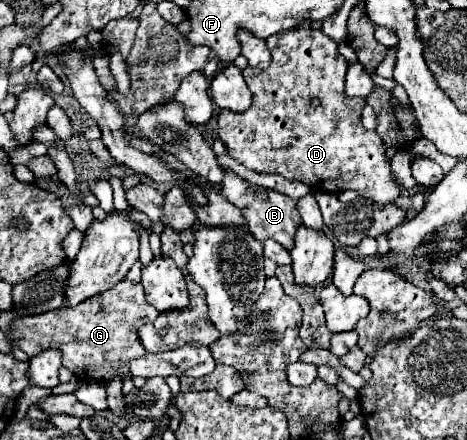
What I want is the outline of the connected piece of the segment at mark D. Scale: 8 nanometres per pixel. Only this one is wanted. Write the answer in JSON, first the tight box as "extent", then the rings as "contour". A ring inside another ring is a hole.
{"extent":[219,24,401,206],"contour":[[[301,24],[301,28],[269,36],[267,48],[273,56],[267,70],[251,66],[243,70],[243,78],[253,94],[251,108],[241,114],[231,110],[219,112],[219,138],[225,142],[229,156],[253,172],[279,174],[289,180],[299,180],[313,192],[339,194],[341,190],[355,190],[359,196],[371,198],[381,206],[395,204],[401,196],[401,186],[391,172],[391,160],[385,154],[383,140],[375,130],[365,130],[361,124],[365,100],[347,98],[343,92],[347,62],[339,54],[337,44],[333,44],[333,40],[329,40],[323,32],[311,30],[311,24]],[[309,98],[319,98],[321,104],[313,108],[309,106]]]}

